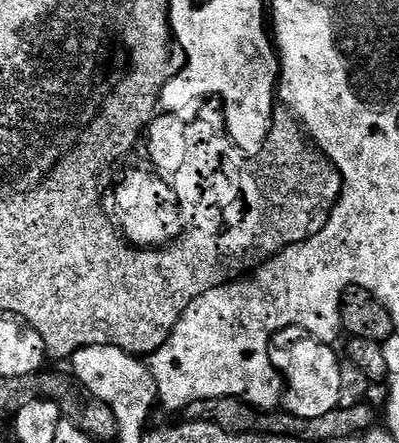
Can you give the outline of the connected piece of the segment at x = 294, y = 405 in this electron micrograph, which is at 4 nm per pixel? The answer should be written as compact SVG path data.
M283 328L271 337L271 363L279 371L285 385L282 411L297 418L321 418L341 404L341 356L330 343L310 336L303 328Z

